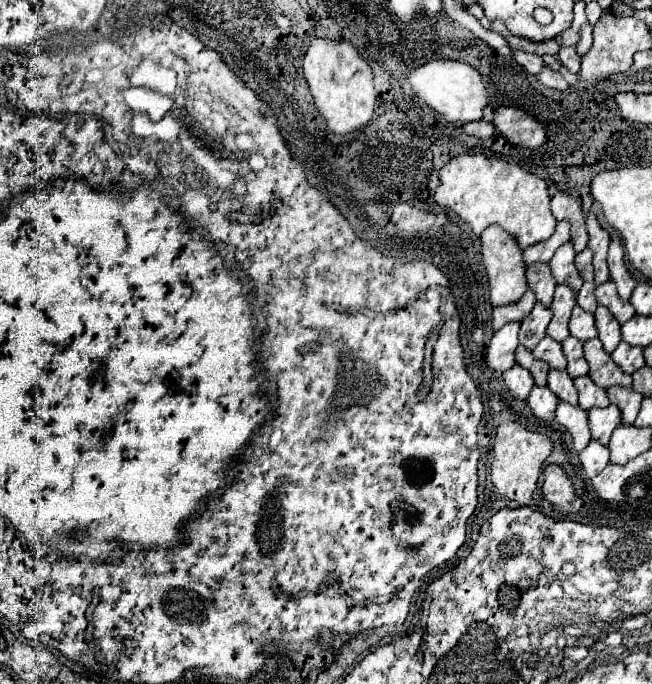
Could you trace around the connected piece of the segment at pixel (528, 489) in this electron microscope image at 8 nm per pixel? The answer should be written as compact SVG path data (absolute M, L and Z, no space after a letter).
M501 423L497 427L497 435L495 435L495 441L493 441L493 451L495 451L493 465L491 465L493 485L507 499L513 499L521 505L529 505L531 497L535 493L537 481L539 481L539 473L543 469L543 461L551 453L549 437L545 437L541 433L535 433L535 431L529 431L519 423Z

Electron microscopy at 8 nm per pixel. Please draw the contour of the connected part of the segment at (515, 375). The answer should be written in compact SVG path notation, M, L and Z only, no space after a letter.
M513 365L511 369L507 369L503 373L503 381L507 383L507 389L511 391L511 395L521 399L521 401L525 401L529 397L531 389L535 385L533 377L523 367L519 367L519 365Z

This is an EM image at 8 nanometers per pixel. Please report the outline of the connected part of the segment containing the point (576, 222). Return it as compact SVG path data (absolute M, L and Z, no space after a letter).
M557 193L551 199L551 213L557 221L571 223L571 243L575 253L581 253L587 247L587 229L585 229L585 215L581 211L581 205L567 193Z

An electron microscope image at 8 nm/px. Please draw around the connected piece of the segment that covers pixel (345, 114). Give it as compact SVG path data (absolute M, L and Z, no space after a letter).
M313 39L305 53L303 77L309 85L317 111L327 123L329 133L347 135L367 125L375 109L373 73L371 73L371 67L361 59L361 55L351 43Z

